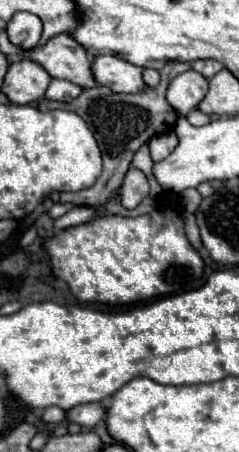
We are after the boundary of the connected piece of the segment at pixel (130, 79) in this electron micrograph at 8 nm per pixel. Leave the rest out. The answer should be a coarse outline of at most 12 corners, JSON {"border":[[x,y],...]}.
{"border":[[117,55],[93,59],[93,75],[113,93],[141,93],[143,67]]}

